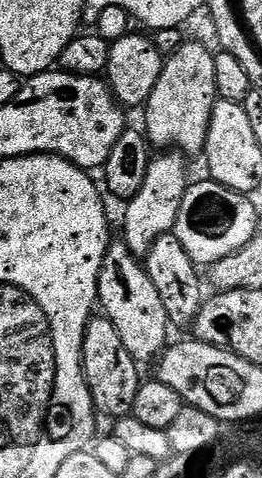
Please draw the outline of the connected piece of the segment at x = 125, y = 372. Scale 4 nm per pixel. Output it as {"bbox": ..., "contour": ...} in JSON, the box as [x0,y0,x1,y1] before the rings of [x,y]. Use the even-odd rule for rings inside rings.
{"bbox":[84,315,142,419],"contour":[[[96,315],[87,322],[84,332],[84,378],[88,381],[88,390],[92,396],[97,414],[104,413],[111,419],[129,416],[134,407],[134,395],[138,395],[142,384],[142,376],[138,370],[138,363],[126,351],[120,342],[118,331],[114,323],[103,315]]]}

